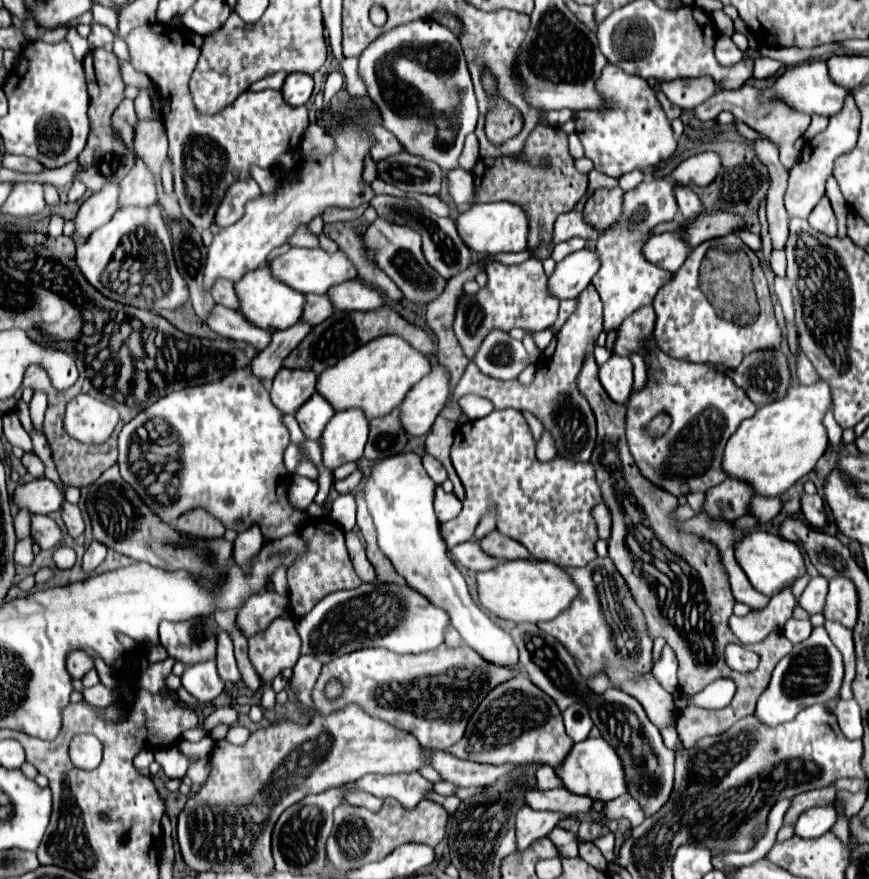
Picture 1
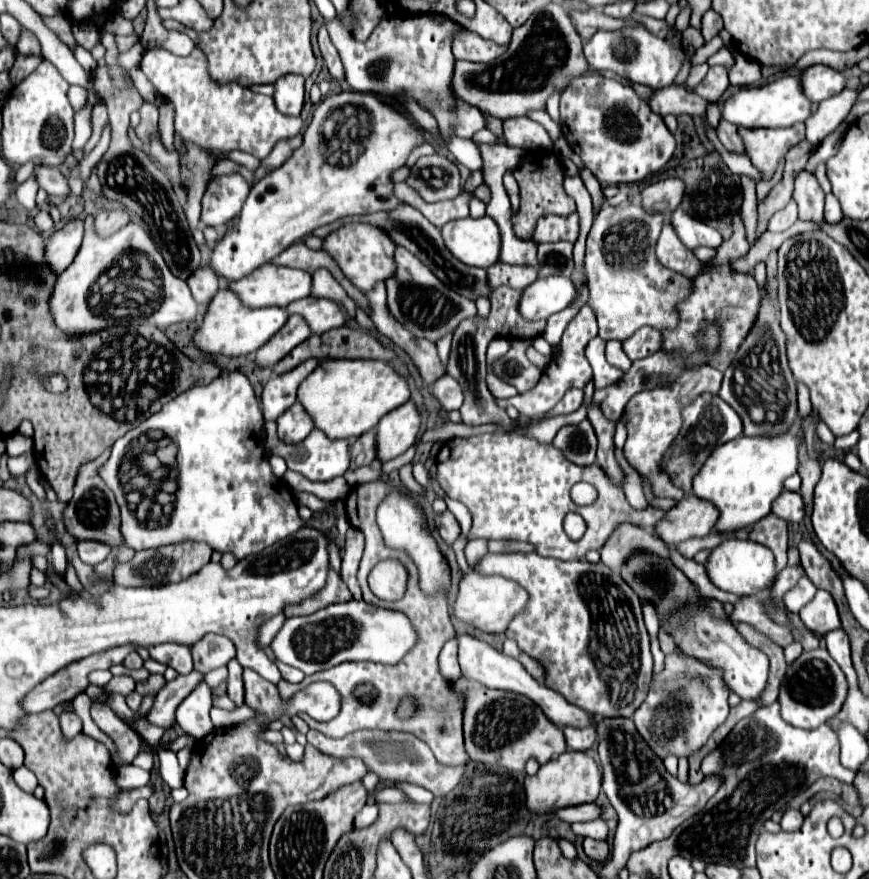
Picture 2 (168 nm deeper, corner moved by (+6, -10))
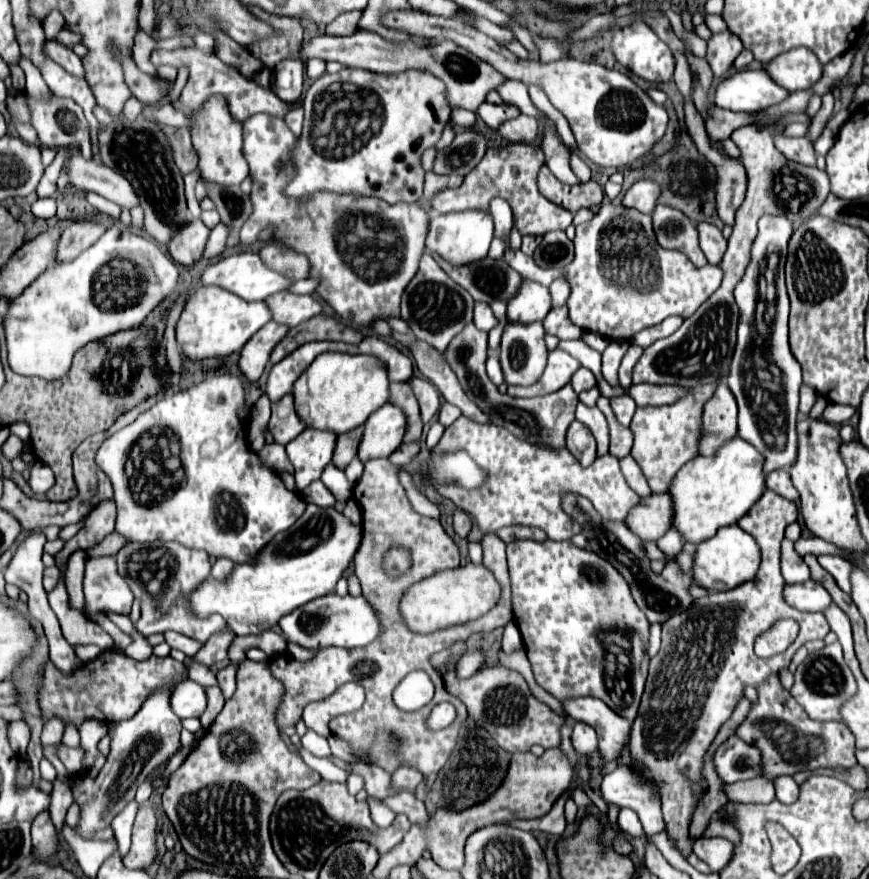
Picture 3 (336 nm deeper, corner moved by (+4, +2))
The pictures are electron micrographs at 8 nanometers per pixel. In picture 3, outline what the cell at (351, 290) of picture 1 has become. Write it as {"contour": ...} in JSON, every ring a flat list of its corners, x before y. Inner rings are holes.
{"contour":[[276,293,264,301,268,309,272,309,272,321,286,327,296,327,310,317,322,313,322,305,312,295,292,295,292,293]]}

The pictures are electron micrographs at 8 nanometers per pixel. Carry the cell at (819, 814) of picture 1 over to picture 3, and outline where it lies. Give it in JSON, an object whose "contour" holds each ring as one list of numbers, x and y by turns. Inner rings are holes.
{"contour":[[778,777,774,787,776,787,776,799,782,803,792,803,798,799,798,785,794,783,792,777]]}

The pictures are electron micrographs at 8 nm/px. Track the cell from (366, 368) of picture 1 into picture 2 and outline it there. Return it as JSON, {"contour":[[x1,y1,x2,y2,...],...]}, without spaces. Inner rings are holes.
{"contour":[[338,359,326,361,314,369,298,387,298,401,312,415,314,425,328,437,360,437,378,425,378,421,410,399,408,379,386,361,376,359]]}

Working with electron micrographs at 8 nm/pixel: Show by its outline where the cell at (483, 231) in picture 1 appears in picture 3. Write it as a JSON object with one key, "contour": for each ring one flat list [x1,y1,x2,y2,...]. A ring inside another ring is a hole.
{"contour":[[462,211,462,213,450,213,450,215,438,215,430,221,430,231,426,237,426,251,436,253,438,257,444,257,450,265,466,265,480,261,488,255,490,241,494,237,494,223,490,213,474,213,474,211]]}

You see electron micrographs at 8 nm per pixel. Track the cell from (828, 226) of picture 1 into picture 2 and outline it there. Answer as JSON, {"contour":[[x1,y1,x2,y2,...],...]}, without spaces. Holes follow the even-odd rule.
{"contour":[[800,171,794,183,794,201,798,203,800,219,824,223,824,193,814,175]]}

